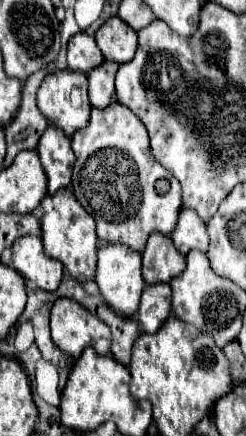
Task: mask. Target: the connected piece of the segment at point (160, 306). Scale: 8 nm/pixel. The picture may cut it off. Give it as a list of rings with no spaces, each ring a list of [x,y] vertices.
[[[170,284],[146,286],[138,312],[142,332],[156,332],[162,322],[170,316]]]

